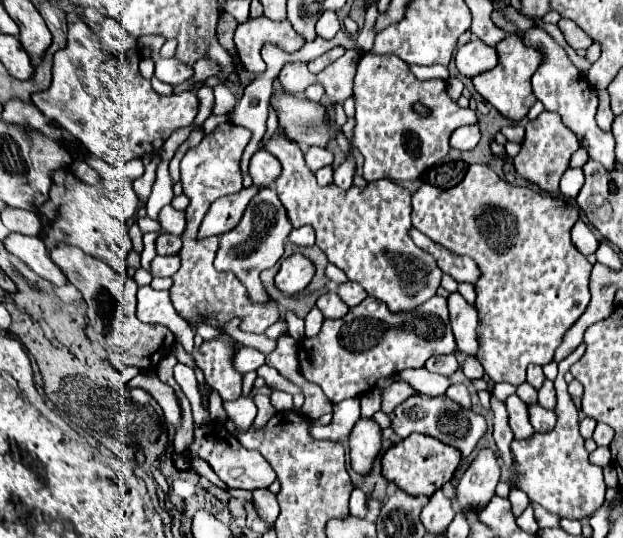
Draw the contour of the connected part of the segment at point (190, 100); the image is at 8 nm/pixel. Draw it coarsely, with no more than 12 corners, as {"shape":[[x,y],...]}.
{"shape":[[68,26],[36,108],[118,168],[190,126],[194,92],[158,94]]}

